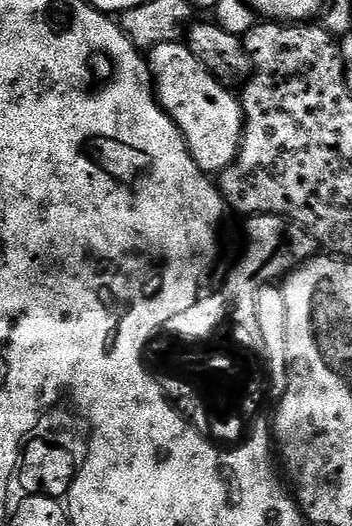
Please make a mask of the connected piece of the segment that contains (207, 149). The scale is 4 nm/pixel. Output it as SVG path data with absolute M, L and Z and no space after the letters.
M185 42L156 45L148 52L148 62L158 104L180 129L180 133L192 153L192 161L196 161L196 165L200 165L200 169L207 173L220 173L226 167L230 167L242 144L244 120L239 96L231 88L216 81L212 77L212 73L208 73L208 69L204 69L204 65L200 65L200 61L190 52L190 48L186 46Z

